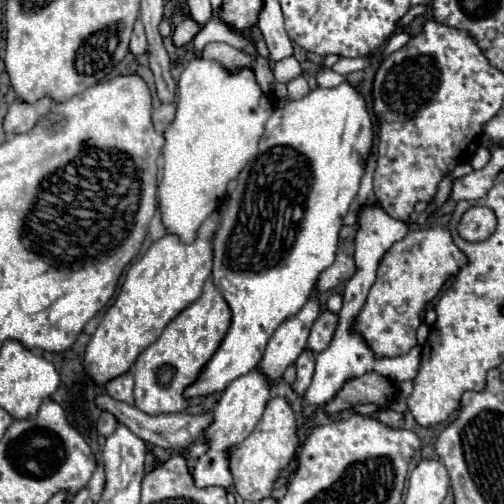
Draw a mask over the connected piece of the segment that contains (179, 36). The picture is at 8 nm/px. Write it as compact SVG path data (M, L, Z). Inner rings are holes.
M180 11L180 13L174 17L174 23L176 23L176 29L174 29L172 39L174 39L176 45L186 45L186 43L190 43L190 41L196 37L196 33L200 31L200 27L198 27L196 21L188 15L188 11Z

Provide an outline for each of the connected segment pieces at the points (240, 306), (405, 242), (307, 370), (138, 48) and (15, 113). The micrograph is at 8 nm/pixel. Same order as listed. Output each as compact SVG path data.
M348 81L330 89L316 87L298 101L286 101L266 121L258 155L240 171L236 189L220 207L222 223L214 237L212 279L232 311L232 323L198 379L184 391L184 399L222 393L230 381L258 367L266 343L278 325L304 307L318 275L334 263L342 217L356 199L366 159L372 153L372 141L374 129L366 101Z
M446 227L410 231L386 251L378 267L378 279L368 293L368 301L362 307L354 329L378 357L398 357L408 353L416 345L416 329L422 323L420 311L438 295L448 277L456 275L466 263L468 257L454 245Z
M310 349L302 351L302 355L298 357L296 361L296 381L292 383L292 391L296 395L304 395L304 391L308 389L310 381L312 381L312 375L314 375L314 353Z
M138 19L136 25L134 25L132 41L130 41L130 53L136 55L136 57L140 57L140 55L144 55L144 51L146 51L146 33L144 33L142 21Z
M42 97L36 103L26 103L22 99L16 99L8 107L8 113L4 117L4 131L8 135L30 131L36 125L36 119L40 119L42 115L48 113L50 105L52 105L50 97Z

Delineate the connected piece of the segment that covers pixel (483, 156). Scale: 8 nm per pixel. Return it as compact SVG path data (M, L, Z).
M478 147L478 151L470 159L470 165L472 165L472 169L482 169L488 163L488 159L490 159L490 151L486 147Z

